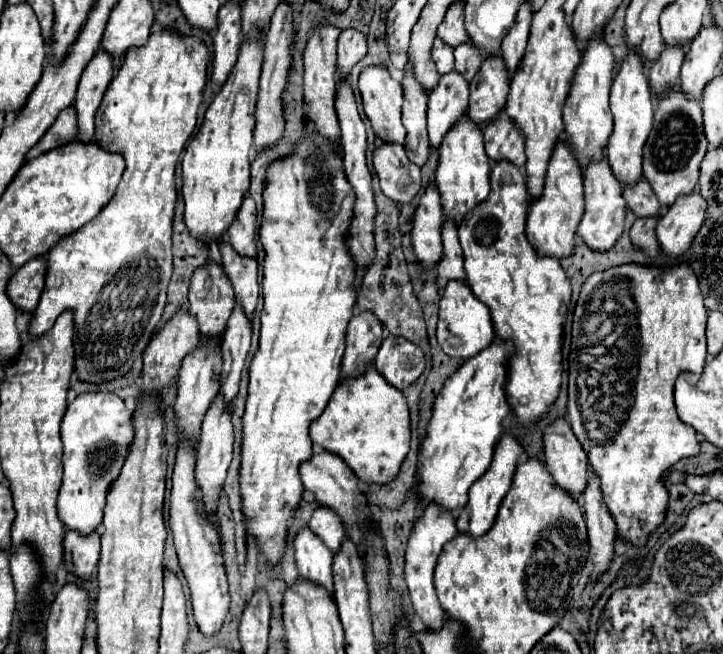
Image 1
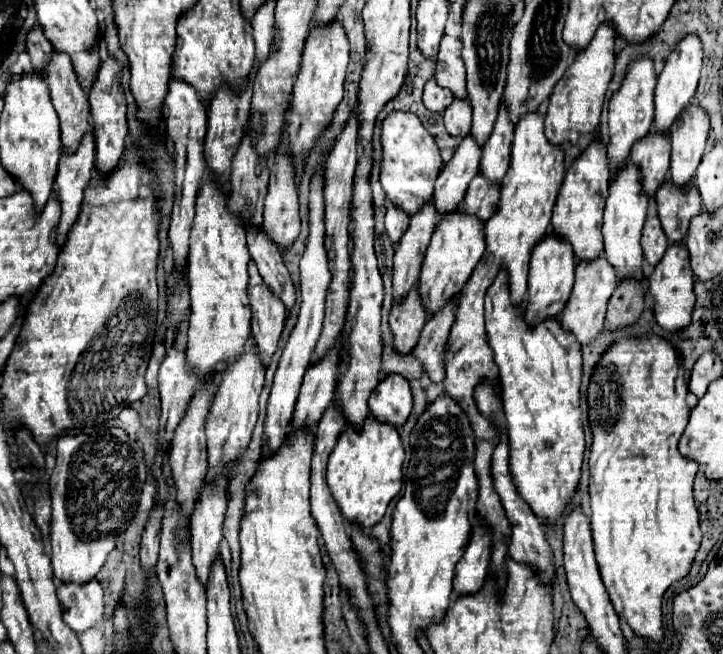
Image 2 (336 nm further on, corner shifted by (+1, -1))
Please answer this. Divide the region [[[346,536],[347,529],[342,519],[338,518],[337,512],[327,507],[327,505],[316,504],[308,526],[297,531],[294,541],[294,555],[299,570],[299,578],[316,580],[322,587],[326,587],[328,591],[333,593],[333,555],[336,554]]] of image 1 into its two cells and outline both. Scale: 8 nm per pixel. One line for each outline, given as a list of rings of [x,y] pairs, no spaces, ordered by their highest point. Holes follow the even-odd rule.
[[[316,504],[308,527],[320,539],[323,539],[325,546],[329,547],[333,554],[336,554],[342,541],[347,536],[347,529],[342,519],[338,518],[337,512],[327,507],[327,505]]]
[[[303,527],[297,531],[294,541],[295,560],[299,578],[316,580],[328,591],[334,592],[333,552],[325,546],[311,528]]]

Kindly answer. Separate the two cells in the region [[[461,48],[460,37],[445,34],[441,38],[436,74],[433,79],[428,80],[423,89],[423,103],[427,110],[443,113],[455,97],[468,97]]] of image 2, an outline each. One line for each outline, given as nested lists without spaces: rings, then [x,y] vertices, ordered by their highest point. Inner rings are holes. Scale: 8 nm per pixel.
[[[445,34],[441,38],[437,53],[438,64],[433,78],[440,87],[448,88],[452,95],[467,98],[467,83],[464,61],[461,56],[462,41],[460,37]]]
[[[436,78],[428,80],[423,89],[423,103],[427,110],[443,113],[455,98],[448,88],[440,87]]]

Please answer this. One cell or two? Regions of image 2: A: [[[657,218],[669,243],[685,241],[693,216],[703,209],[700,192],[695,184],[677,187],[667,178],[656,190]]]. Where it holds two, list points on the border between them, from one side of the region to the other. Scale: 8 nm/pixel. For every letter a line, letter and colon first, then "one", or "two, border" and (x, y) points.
A: one

